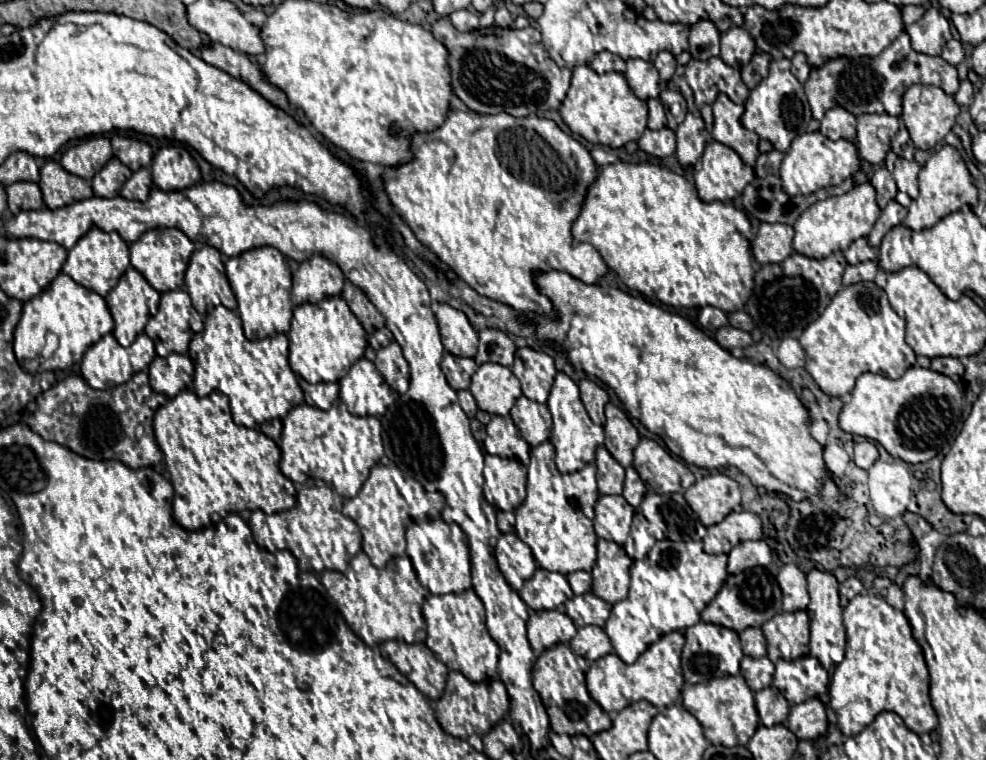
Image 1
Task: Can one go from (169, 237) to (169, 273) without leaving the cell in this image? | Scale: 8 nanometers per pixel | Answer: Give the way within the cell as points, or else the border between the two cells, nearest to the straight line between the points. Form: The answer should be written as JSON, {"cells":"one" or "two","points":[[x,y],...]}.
{"cells":"one","points":[[169,252]]}

